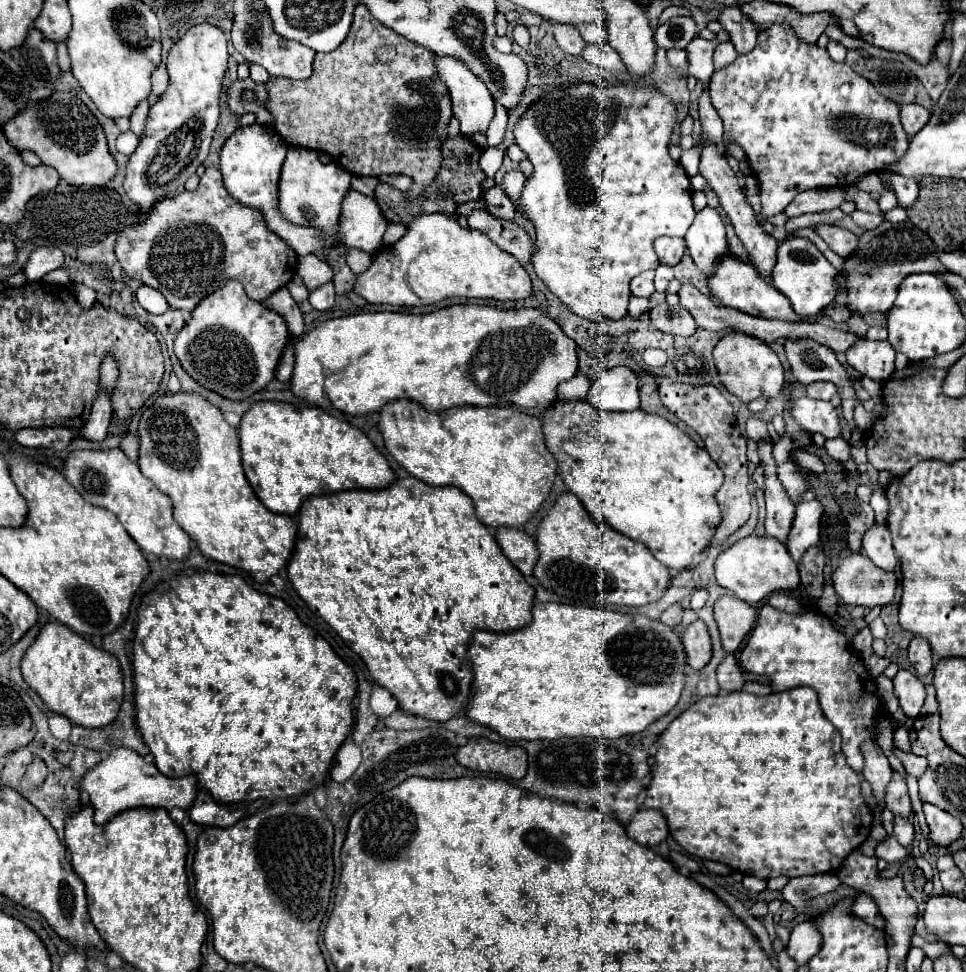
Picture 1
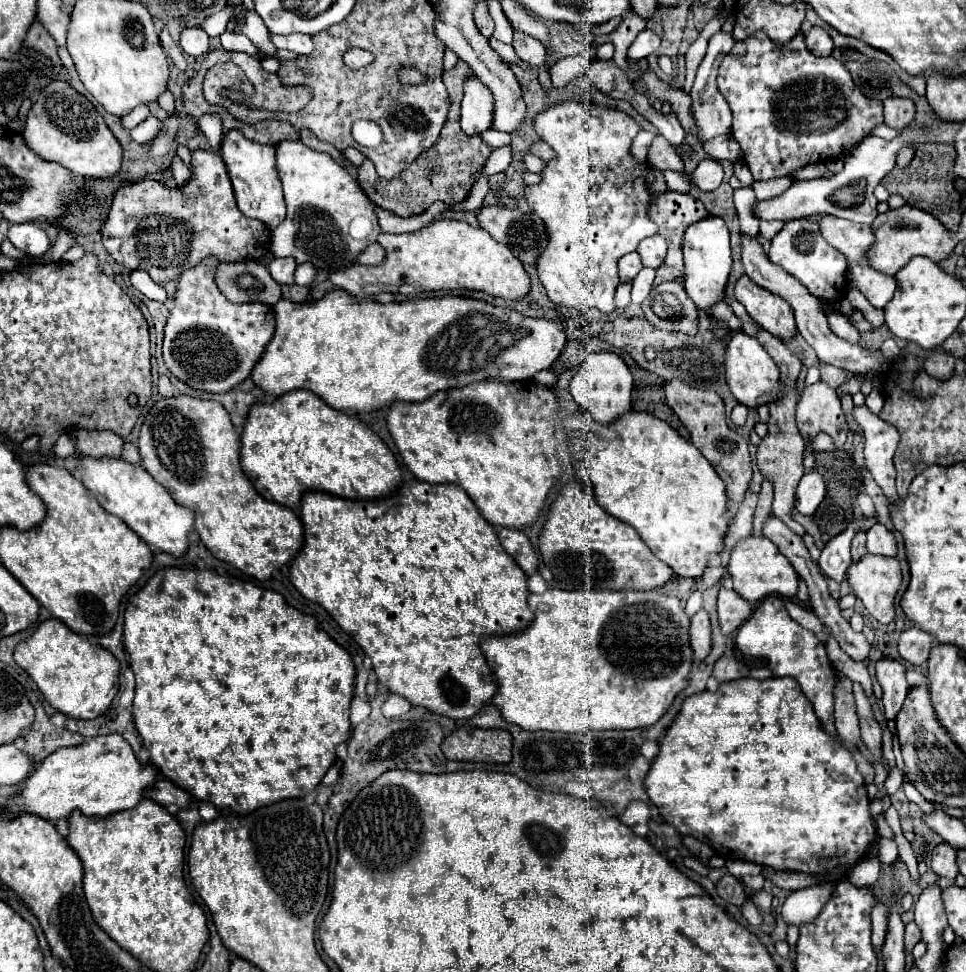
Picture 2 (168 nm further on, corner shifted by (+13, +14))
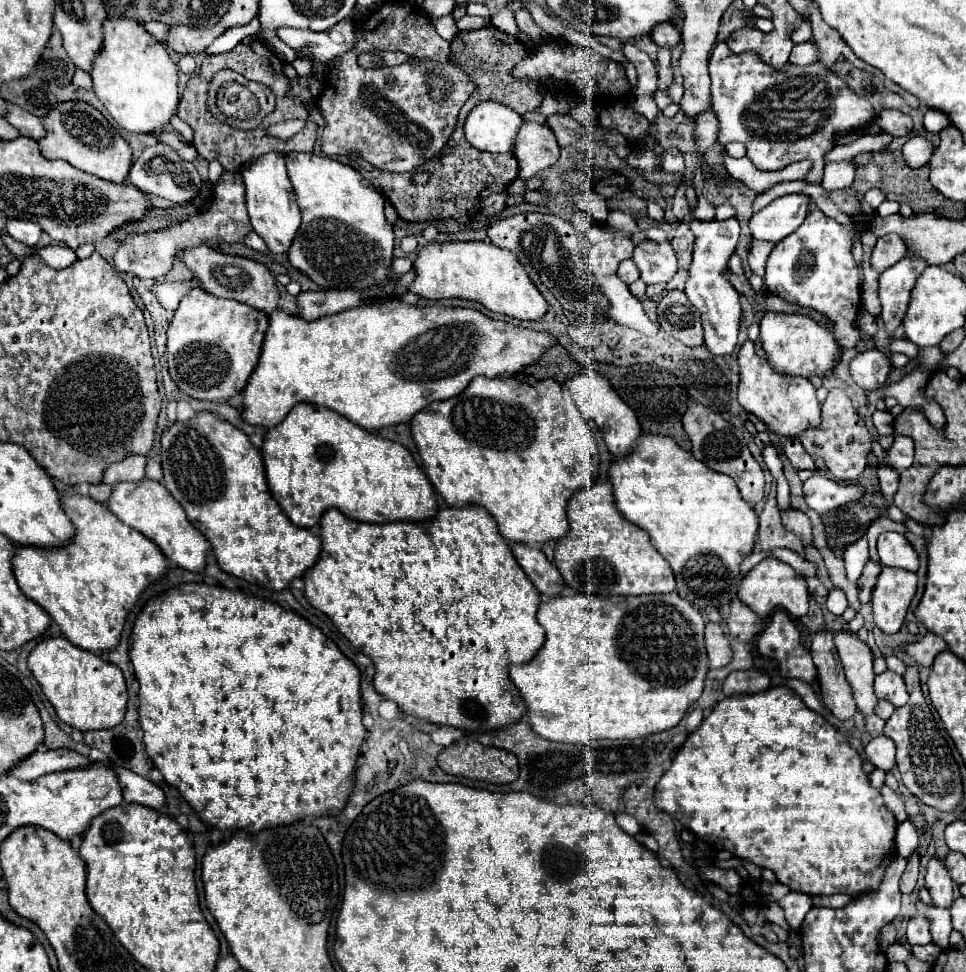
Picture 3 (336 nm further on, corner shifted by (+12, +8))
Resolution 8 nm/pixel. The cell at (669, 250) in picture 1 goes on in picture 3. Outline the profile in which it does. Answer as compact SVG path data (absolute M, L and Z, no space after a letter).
M642 241L634 247L632 261L640 271L644 283L668 283L678 271L678 257L668 241Z

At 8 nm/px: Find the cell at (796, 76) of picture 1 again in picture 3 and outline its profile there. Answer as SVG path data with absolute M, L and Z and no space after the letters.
M718 43L710 55L710 77L712 77L712 111L718 119L718 141L720 145L740 141L748 149L750 161L760 171L780 171L790 163L812 159L814 165L804 177L806 183L820 183L820 163L824 155L834 147L834 139L852 127L862 127L874 119L872 105L858 97L848 85L834 75L820 61L808 67L796 67L786 63L782 69L772 69L756 59L756 55L732 55L724 43Z

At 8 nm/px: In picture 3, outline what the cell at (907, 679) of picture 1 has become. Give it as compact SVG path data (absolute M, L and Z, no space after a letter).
M884 671L876 675L874 693L878 699L890 701L894 707L902 707L904 703L908 703L908 691L906 691L904 679L894 671Z

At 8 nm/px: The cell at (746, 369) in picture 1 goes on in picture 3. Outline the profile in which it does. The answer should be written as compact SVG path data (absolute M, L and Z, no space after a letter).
M746 341L738 353L740 363L740 387L738 387L738 401L740 405L760 417L770 431L780 437L800 437L804 431L812 427L820 427L820 403L816 399L814 385L804 377L790 377L790 375L776 375L764 357L756 355L754 343Z

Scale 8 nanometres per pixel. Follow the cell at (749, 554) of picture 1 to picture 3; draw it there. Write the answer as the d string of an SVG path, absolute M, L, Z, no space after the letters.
M768 557L762 563L758 563L752 571L746 573L746 577L742 579L742 587L740 587L738 599L742 603L746 603L762 619L770 617L776 611L784 611L790 617L800 619L802 615L808 613L808 599L810 599L810 595L808 595L806 579L800 573L796 573L790 565Z

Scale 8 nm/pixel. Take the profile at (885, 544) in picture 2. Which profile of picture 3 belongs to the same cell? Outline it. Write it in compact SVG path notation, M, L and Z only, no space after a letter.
M894 531L882 533L878 537L878 553L880 553L880 563L888 567L902 567L908 571L916 571L920 567L918 553L910 545L910 541Z

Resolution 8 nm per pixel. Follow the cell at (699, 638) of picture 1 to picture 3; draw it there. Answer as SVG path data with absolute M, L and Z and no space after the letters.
M706 623L706 651L712 669L720 669L732 661L730 643L716 623Z

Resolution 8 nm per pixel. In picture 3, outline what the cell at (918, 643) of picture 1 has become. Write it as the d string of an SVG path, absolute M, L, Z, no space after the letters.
M928 633L920 643L914 643L914 645L906 645L904 647L908 659L912 663L922 665L922 667L930 667L932 661L934 661L934 657L938 653L946 651L946 649L948 649L948 643L942 637L934 635L934 633Z

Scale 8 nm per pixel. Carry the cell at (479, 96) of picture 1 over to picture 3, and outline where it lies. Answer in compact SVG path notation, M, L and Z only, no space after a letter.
M484 101L470 111L464 131L468 143L476 149L488 153L512 153L522 123L524 119L510 107Z

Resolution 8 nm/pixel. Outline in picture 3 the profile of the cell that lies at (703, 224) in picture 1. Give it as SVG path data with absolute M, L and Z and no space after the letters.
M736 217L724 219L724 221L690 221L690 229L696 235L694 241L694 259L686 281L686 295L690 303L700 311L702 315L702 327L704 327L704 341L712 355L732 355L738 345L738 325L740 325L740 295L738 291L724 279L722 271L728 265L730 255L736 249L736 241L740 235L740 223Z

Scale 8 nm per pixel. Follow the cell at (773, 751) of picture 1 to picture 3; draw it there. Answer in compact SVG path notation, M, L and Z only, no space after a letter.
M770 687L768 691L762 691L756 695L734 695L716 703L710 715L702 721L702 725L688 737L686 745L678 751L676 759L672 761L672 767L662 775L656 787L656 805L660 805L662 811L666 811L668 815L676 817L686 829L690 829L696 837L708 843L714 851L724 849L734 853L740 859L760 865L762 869L770 869L774 871L780 883L788 885L792 891L800 891L812 897L834 895L834 893L860 897L860 895L872 893L880 887L880 883L884 881L886 867L896 857L896 849L892 851L892 845L894 845L898 821L894 813L884 805L880 791L870 785L870 779L862 769L862 757L850 747L848 739L834 725L830 725L820 713L808 709L804 701L790 687Z

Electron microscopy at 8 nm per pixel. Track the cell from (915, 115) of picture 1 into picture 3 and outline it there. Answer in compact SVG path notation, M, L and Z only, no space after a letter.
M884 109L884 111L878 113L876 123L880 125L882 131L890 133L892 137L904 137L912 131L912 119L910 119L910 115L902 113L902 111Z

